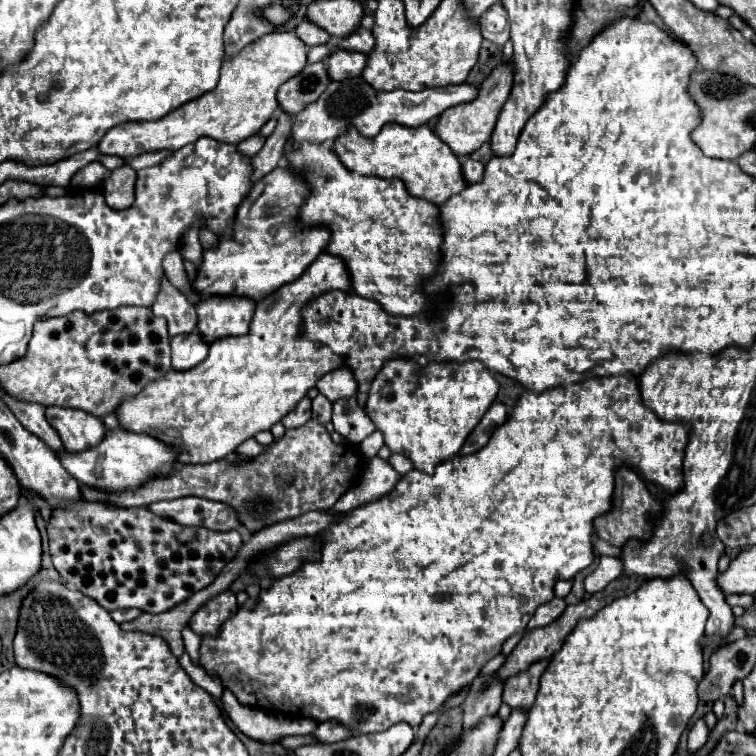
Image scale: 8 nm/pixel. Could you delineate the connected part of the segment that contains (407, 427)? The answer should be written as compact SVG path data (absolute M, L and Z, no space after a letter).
M391 360L373 380L365 408L371 420L375 422L377 430L383 432L389 450L405 454L413 462L415 470L431 474L439 462L459 452L465 438L479 424L483 414L489 410L489 406L495 402L497 390L499 390L497 380L479 360L471 360L463 364L429 362L427 366L421 366L413 360Z

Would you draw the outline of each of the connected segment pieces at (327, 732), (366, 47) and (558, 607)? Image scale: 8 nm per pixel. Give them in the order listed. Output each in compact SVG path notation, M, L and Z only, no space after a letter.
M323 722L317 726L317 730L313 732L313 738L317 738L321 744L333 744L339 740L345 740L351 732L339 724L331 724L331 722Z
M359 26L355 32L351 32L351 36L345 36L337 46L343 48L343 50L353 50L353 52L369 54L373 44L375 44L375 38L373 38L371 30Z
M553 598L551 602L539 606L539 608L535 610L535 614L533 614L533 618L531 618L531 622L529 622L527 628L533 630L533 628L539 628L539 626L549 626L553 620L557 620L557 618L563 614L565 606L567 606L567 604L565 604L563 598Z

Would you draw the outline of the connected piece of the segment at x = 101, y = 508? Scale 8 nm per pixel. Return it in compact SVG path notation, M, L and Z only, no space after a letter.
M99 502L59 504L47 522L49 552L59 576L105 610L139 608L159 614L207 588L235 556L243 538L237 530L215 532L181 526L141 508L113 508Z

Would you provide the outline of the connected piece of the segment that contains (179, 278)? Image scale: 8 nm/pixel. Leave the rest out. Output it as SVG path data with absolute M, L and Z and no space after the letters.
M175 250L175 252L169 252L165 258L163 258L163 270L165 270L165 276L169 278L169 282L179 288L193 304L199 302L199 296L191 290L189 286L189 278L187 278L187 272L183 268L183 258L181 254Z

